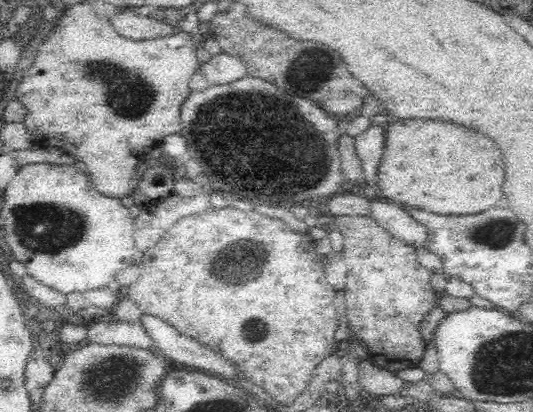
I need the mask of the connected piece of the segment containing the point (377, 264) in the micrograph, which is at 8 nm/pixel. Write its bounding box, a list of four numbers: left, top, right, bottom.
[333,216,436,375]

